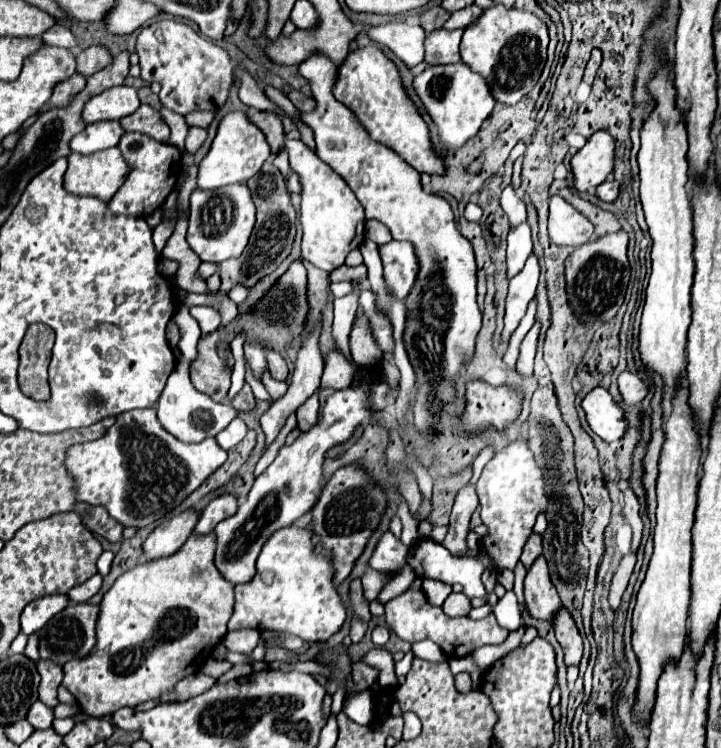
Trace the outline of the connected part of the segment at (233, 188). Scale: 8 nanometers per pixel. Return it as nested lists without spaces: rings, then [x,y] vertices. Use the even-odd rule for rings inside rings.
[[[244,183],[226,185],[212,191],[194,189],[190,195],[190,225],[186,237],[188,245],[202,261],[222,263],[226,259],[240,257],[254,227],[254,213],[256,209]]]

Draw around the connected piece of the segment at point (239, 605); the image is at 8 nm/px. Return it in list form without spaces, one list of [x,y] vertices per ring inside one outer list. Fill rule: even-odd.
[[[284,527],[264,543],[258,573],[252,585],[236,587],[234,613],[228,629],[256,629],[298,635],[302,641],[328,641],[346,621],[346,607],[334,585],[332,561],[314,551],[312,531],[306,527]]]

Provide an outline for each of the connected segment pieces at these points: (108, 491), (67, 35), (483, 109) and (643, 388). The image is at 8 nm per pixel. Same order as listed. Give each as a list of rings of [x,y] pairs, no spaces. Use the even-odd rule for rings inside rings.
[[[152,407],[126,411],[104,437],[70,447],[66,467],[76,481],[80,501],[104,507],[124,527],[140,529],[178,507],[224,461],[226,451],[212,437],[202,443],[182,443],[160,425]]]
[[[58,23],[42,35],[42,41],[44,41],[46,45],[62,45],[62,47],[66,47],[66,49],[76,49],[76,47],[78,47],[78,41],[76,41],[76,37],[70,33],[70,29],[64,27],[64,25],[58,25]]]
[[[464,63],[428,67],[414,79],[414,89],[434,123],[438,125],[440,137],[448,149],[456,149],[464,145],[464,141],[472,139],[478,133],[482,121],[492,113],[496,105],[496,99],[492,97],[484,77],[480,73],[474,73]]]
[[[630,371],[620,373],[618,387],[620,387],[624,403],[628,403],[628,405],[638,405],[648,393],[648,383],[640,375],[630,373]]]

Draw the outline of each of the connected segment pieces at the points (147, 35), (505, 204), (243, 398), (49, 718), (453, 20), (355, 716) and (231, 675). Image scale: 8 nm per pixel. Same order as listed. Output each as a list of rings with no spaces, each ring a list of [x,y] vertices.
[[[180,21],[152,23],[150,27],[142,29],[142,33],[138,35],[136,53],[140,57],[140,79],[144,79],[148,83],[158,81],[162,85],[158,97],[160,97],[160,103],[164,107],[168,107],[170,111],[174,111],[182,117],[192,113],[192,111],[198,111],[198,109],[216,113],[226,103],[230,87],[234,83],[234,65],[222,47],[214,45],[210,39],[200,37],[190,25],[180,23]]]
[[[510,185],[502,191],[500,205],[502,205],[504,213],[510,219],[510,225],[516,225],[516,221],[524,221],[526,219],[526,203],[516,195],[516,191]]]
[[[244,383],[244,387],[240,389],[240,393],[230,401],[230,405],[236,409],[236,411],[250,411],[254,405],[256,405],[256,399],[252,395],[252,389],[248,383]]]
[[[36,701],[36,703],[32,705],[32,709],[28,711],[28,717],[26,717],[26,719],[30,721],[30,725],[32,725],[34,729],[48,729],[48,727],[52,727],[54,713],[52,713],[52,709],[48,709],[42,701]]]
[[[470,5],[470,7],[464,7],[460,11],[454,11],[452,17],[444,23],[444,27],[446,29],[464,29],[472,21],[476,21],[480,15],[482,15],[482,9],[478,5]]]
[[[372,691],[356,693],[346,701],[346,707],[344,707],[344,713],[360,725],[368,725],[374,719],[374,711],[376,711],[376,705],[372,699]]]
[[[232,665],[232,669],[218,679],[218,683],[228,683],[232,679],[238,679],[238,677],[244,677],[250,673],[252,673],[252,665]]]

